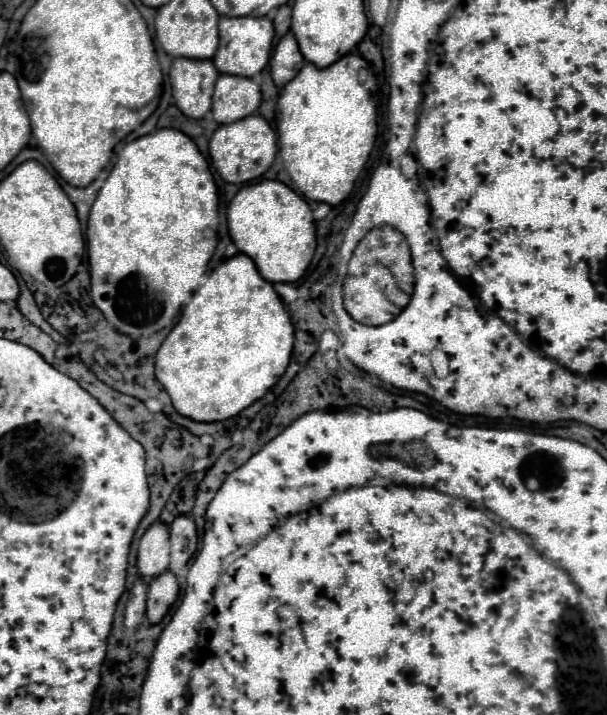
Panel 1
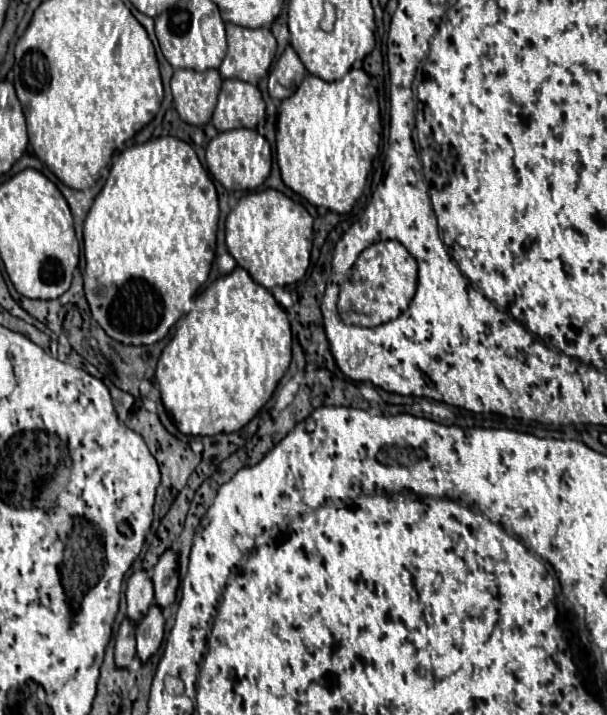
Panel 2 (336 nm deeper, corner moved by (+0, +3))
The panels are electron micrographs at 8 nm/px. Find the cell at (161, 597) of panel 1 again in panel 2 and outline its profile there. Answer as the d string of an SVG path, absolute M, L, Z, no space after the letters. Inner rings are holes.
M152 605L146 619L136 627L136 655L140 663L146 663L158 649L164 637L164 617L158 605Z

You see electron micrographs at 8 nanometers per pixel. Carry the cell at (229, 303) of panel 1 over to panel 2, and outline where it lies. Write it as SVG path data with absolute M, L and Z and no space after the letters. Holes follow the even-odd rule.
M242 267L204 289L172 341L164 347L156 381L162 403L184 435L218 435L242 429L272 397L292 359L286 311Z

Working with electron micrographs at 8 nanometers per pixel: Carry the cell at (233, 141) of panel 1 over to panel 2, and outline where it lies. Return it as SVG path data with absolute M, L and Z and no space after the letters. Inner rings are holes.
M232 129L218 133L206 147L206 166L214 180L228 191L253 192L260 188L270 175L272 151L268 141L252 129Z

